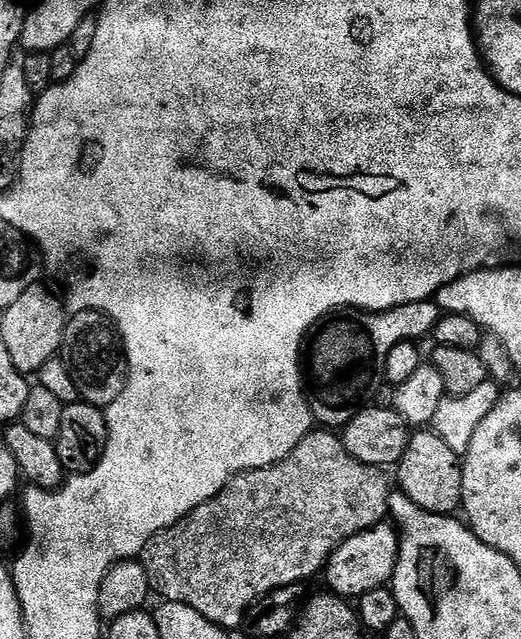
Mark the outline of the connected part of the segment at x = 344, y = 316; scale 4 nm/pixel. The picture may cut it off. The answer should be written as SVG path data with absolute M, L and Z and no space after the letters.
M423 300L422 302L414 302L413 304L407 304L406 306L398 306L397 308L391 308L385 312L361 312L359 310L333 310L328 313L327 316L319 317L314 324L311 325L310 331L306 337L306 360L312 363L312 376L316 379L316 384L311 382L305 383L304 395L308 398L308 405L312 411L312 419L317 425L327 426L329 429L336 430L341 426L347 424L350 413L361 403L360 399L369 392L370 389L377 383L376 372L378 376L378 369L383 365L387 355L390 354L390 350L393 350L394 346L399 343L406 343L408 341L420 342L424 335L435 333L436 323L440 321L442 313L440 307L437 306L432 300Z

